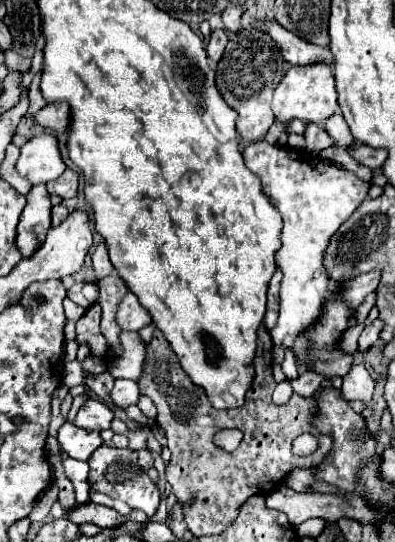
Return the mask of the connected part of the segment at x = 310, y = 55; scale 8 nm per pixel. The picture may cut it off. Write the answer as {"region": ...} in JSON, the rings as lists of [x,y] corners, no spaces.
{"region":[[[271,21],[265,27],[267,27],[267,35],[271,35],[271,39],[277,43],[283,59],[289,65],[313,65],[313,63],[333,65],[333,55],[329,47],[317,47],[313,43],[307,43],[305,39],[283,29],[277,21]]]}

